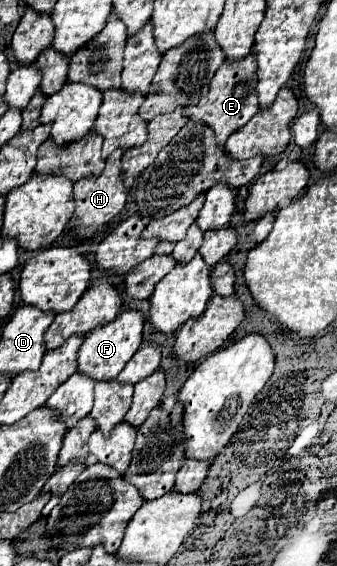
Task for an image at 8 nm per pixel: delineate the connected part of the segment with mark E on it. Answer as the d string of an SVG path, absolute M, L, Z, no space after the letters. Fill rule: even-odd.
M254 52L250 56L246 56L242 62L224 62L216 76L210 82L210 92L206 98L202 98L202 102L198 102L196 106L186 108L186 118L192 122L202 122L206 126L210 126L216 134L216 144L220 148L224 148L228 136L232 132L236 132L238 128L242 128L256 112L258 112L258 96L256 96L256 62L254 62Z

